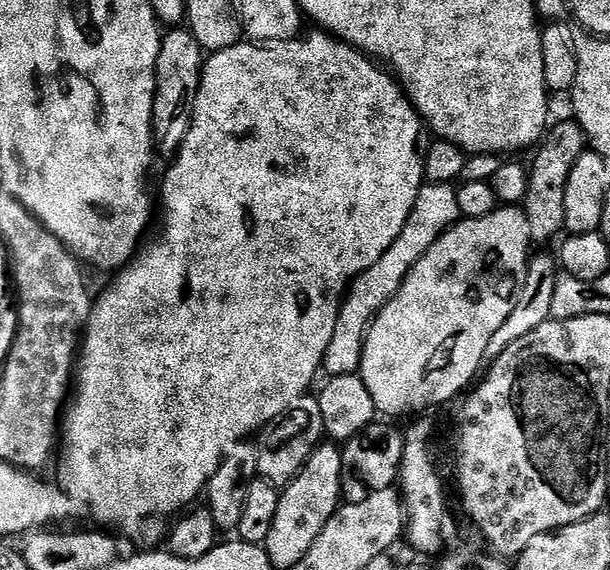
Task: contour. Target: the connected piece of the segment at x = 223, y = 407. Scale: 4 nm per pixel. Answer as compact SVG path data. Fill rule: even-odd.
M318 34L311 35L308 39L296 37L289 43L276 43L274 45L256 45L251 41L240 41L234 47L230 47L225 51L214 52L204 62L203 76L201 77L201 85L197 89L197 101L193 109L191 128L185 137L185 141L179 146L177 158L172 162L176 163L168 169L167 176L163 179L163 228L160 229L159 236L151 244L148 242L136 254L134 260L112 278L116 279L108 285L107 292L100 299L98 296L94 300L91 308L91 319L87 323L85 338L81 343L81 354L77 359L77 382L73 387L73 402L65 415L65 434L61 439L63 464L59 467L59 480L57 480L57 483L63 494L70 495L72 500L79 502L80 499L81 502L88 503L91 506L92 513L95 514L96 521L104 523L104 528L111 529L109 527L116 527L121 534L128 535L131 539L140 539L143 543L151 543L147 545L158 544L155 542L162 535L164 538L168 534L169 523L166 523L163 519L169 518L170 515L176 514L175 516L178 516L184 509L192 506L190 503L198 495L200 498L206 492L207 482L217 473L217 469L222 465L227 452L232 447L250 440L247 438L254 431L260 430L259 432L262 432L268 425L274 424L280 417L288 414L292 407L298 407L304 396L310 392L307 390L310 389L311 382L315 379L315 374L320 374L323 358L329 349L329 341L333 341L333 329L337 329L339 307L343 303L352 281L362 271L369 269L377 261L381 261L381 257L387 252L389 245L393 245L393 241L399 236L401 229L405 229L405 221L409 221L409 217L413 213L413 205L417 201L417 193L422 189L425 182L423 170L425 169L425 155L429 146L429 135L425 130L423 118L420 117L411 100L408 99L407 92L403 90L398 78L390 70L380 66L376 60L358 51L356 47L351 47L348 43L342 43L334 35Z

